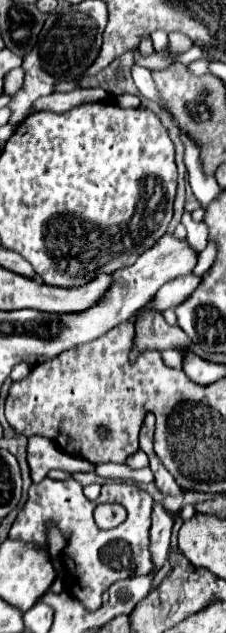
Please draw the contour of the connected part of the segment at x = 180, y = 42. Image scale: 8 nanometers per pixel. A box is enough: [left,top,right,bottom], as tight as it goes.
[169,33,193,53]

